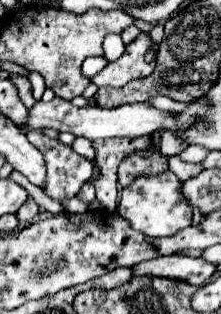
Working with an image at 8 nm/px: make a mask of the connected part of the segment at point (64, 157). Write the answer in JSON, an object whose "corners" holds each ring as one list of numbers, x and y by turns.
{"corners":[[42,130,28,132,26,138,42,152,46,160,48,178,46,178,44,192,50,198,54,200,72,198,78,194,82,184,92,178,92,170,94,170,92,162,76,154,72,146,66,146,60,140,52,140,44,136]]}

